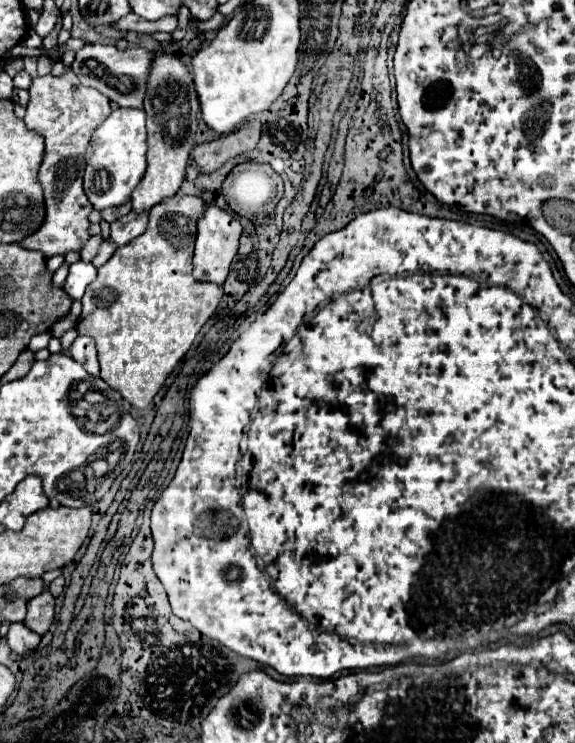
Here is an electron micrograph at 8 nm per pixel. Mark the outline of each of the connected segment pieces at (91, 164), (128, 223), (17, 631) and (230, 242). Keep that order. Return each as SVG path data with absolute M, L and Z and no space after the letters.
M118 108L96 128L86 150L84 170L84 192L94 210L120 206L130 198L130 192L146 172L146 150L148 144L142 110Z
M130 212L126 216L122 216L120 220L112 222L110 226L110 242L118 244L118 246L124 246L128 244L130 240L134 240L136 236L140 236L148 226L148 212Z
M16 622L10 626L8 630L8 636L6 636L6 642L10 646L10 650L18 656L34 650L38 644L40 644L40 636L34 634L32 630L28 630L22 622Z
M206 206L206 212L198 220L198 232L196 232L196 250L194 250L194 278L200 282L214 282L224 284L230 264L238 252L238 238L242 234L242 224L230 216L220 206Z

